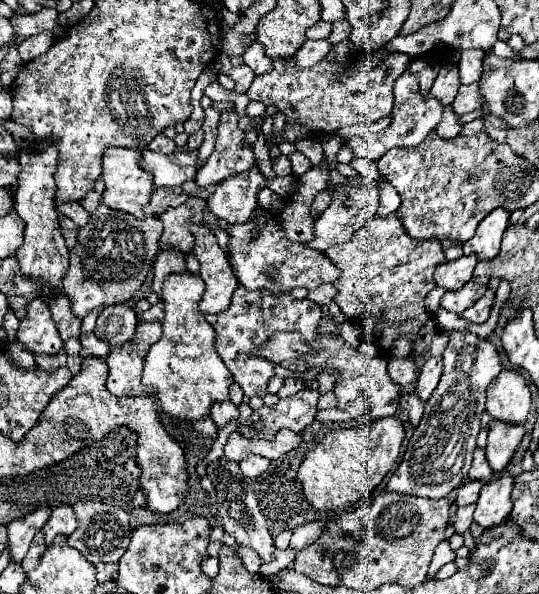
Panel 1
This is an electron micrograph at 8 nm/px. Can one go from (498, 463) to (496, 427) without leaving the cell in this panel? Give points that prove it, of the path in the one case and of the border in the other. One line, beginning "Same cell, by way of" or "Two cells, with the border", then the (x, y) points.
Same cell, by way of (497, 445)

